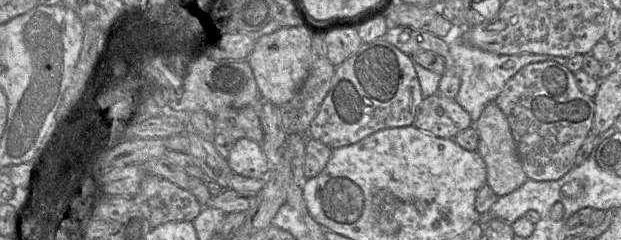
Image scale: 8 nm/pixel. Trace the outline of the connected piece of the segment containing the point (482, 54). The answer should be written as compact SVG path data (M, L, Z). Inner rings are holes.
M462 37L449 44L449 53L443 58L446 61L446 68L457 66L461 69L460 89L454 100L468 112L473 124L477 122L485 106L489 102L495 101L507 81L521 68L531 63L544 61L554 61L566 67L569 59L548 54L496 54L468 44Z

